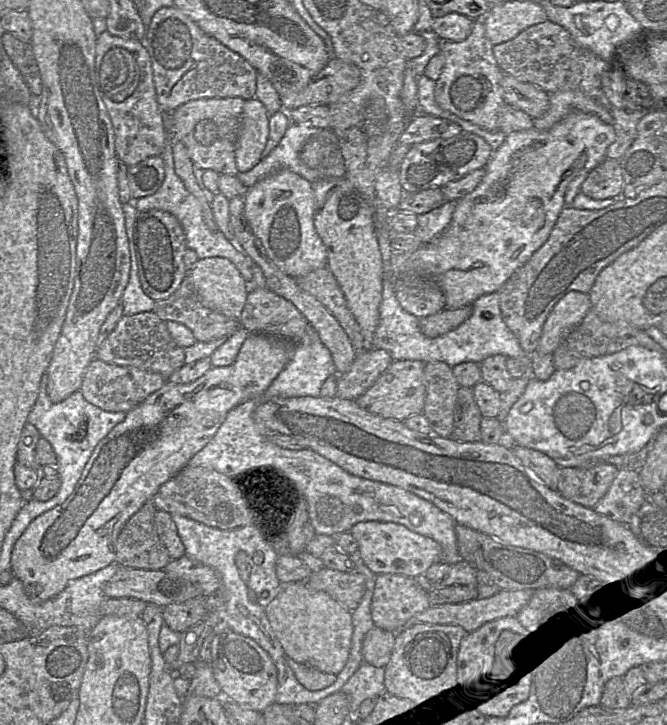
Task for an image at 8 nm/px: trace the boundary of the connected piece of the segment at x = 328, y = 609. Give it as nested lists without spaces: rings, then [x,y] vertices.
[[[304,582],[284,584],[278,595],[267,606],[266,615],[275,637],[289,659],[335,676],[343,669],[351,647],[352,617],[350,611],[328,594],[309,588]]]

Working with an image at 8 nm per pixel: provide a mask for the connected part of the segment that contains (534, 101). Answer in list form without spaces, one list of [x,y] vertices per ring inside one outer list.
[[[503,74],[500,85],[506,104],[526,112],[531,118],[540,118],[549,110],[549,94],[534,84]]]

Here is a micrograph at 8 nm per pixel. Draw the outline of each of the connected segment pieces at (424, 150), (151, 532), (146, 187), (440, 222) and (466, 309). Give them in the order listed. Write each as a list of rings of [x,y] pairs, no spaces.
[[[463,131],[449,139],[437,138],[411,146],[399,166],[404,194],[418,193],[429,188],[442,188],[474,170],[484,168],[492,155],[491,146],[484,138]]]
[[[152,500],[146,502],[125,524],[116,540],[116,563],[123,567],[163,570],[171,558],[167,549],[161,543],[155,528],[155,513],[157,509]]]
[[[161,155],[148,157],[128,166],[127,178],[132,198],[138,199],[154,194],[165,178],[164,161]]]
[[[447,201],[428,213],[417,215],[417,227],[413,234],[427,243],[439,236],[450,224],[457,201]]]
[[[467,305],[458,309],[447,309],[429,315],[419,320],[421,332],[429,338],[436,338],[454,330],[472,314],[473,308]]]

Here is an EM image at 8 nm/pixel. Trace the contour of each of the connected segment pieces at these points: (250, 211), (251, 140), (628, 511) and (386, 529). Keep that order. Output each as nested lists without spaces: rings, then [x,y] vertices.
[[[289,170],[260,179],[248,187],[244,196],[244,215],[253,234],[261,241],[269,258],[293,278],[328,264],[326,247],[314,226],[314,214],[312,183]]]
[[[256,97],[245,100],[235,145],[235,163],[239,172],[252,169],[262,160],[269,135],[269,113]]]
[[[619,470],[609,490],[593,509],[611,520],[628,525],[647,499],[639,471]]]
[[[366,521],[355,524],[349,532],[358,543],[361,561],[375,575],[399,574],[417,579],[433,564],[441,561],[442,548],[435,540],[412,532],[401,524]]]

